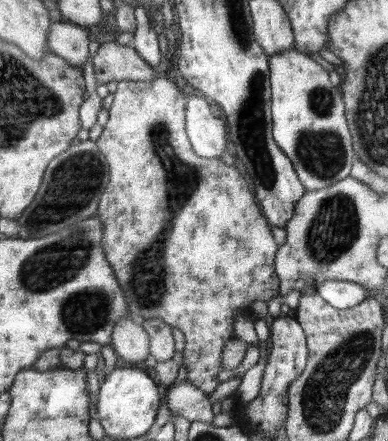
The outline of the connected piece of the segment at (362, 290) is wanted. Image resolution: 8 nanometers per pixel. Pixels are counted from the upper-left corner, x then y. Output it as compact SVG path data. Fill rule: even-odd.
M327 279L312 290L336 309L353 308L366 301L367 296L372 294L372 291L359 283L338 281L337 279Z

